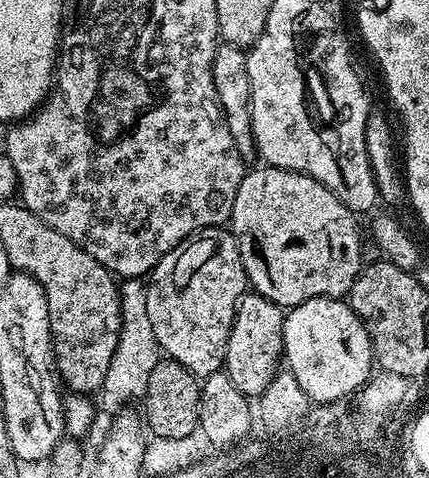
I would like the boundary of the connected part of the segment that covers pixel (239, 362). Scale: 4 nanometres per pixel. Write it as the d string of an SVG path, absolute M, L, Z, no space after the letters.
M246 293L239 301L231 337L227 341L225 354L225 374L231 377L235 389L250 397L260 397L283 367L285 346L283 345L283 325L286 312L275 301L256 293Z

